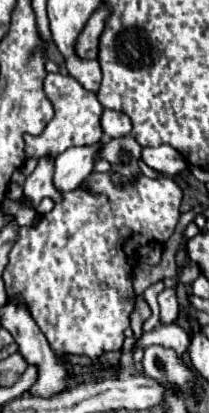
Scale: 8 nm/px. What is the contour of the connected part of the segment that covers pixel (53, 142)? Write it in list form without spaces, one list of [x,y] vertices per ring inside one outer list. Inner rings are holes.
[[[48,73],[46,79],[44,79],[44,91],[46,91],[46,97],[54,105],[54,117],[46,125],[42,135],[38,135],[38,137],[24,135],[28,157],[32,157],[32,159],[38,159],[42,155],[58,157],[60,153],[64,153],[70,147],[96,145],[96,143],[102,141],[104,133],[102,133],[102,127],[100,127],[100,117],[102,117],[104,107],[100,105],[96,93],[84,89],[74,77],[62,75],[62,73]]]

